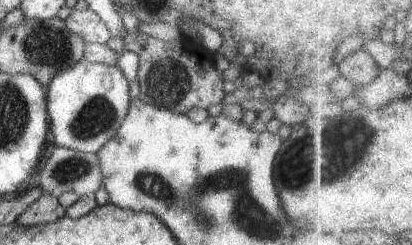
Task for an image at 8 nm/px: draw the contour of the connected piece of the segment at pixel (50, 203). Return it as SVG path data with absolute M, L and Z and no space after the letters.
M42 194L20 217L17 223L26 227L46 225L58 221L65 216L65 210L57 197Z

